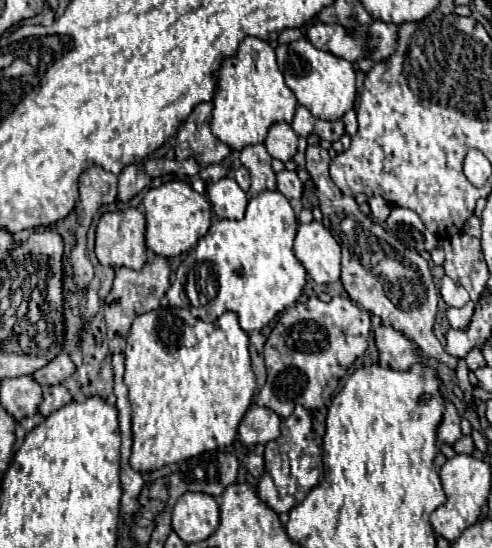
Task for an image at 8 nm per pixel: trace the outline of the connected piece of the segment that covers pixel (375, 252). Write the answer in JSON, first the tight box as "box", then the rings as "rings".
{"box":[305,145,459,369],"rings":[[[309,145],[305,155],[305,169],[315,181],[315,193],[319,197],[319,209],[323,213],[323,219],[329,223],[333,237],[339,241],[343,249],[341,281],[349,297],[367,311],[381,317],[383,323],[389,323],[397,331],[405,333],[407,339],[415,341],[421,347],[421,351],[429,357],[437,359],[439,363],[445,363],[451,369],[457,369],[459,359],[447,355],[443,345],[433,335],[437,289],[433,277],[429,275],[429,269],[425,269],[425,265],[417,261],[417,253],[411,253],[407,247],[403,247],[403,243],[399,243],[399,239],[387,235],[387,231],[379,223],[375,225],[373,219],[363,215],[353,197],[345,197],[339,191],[339,187],[329,179],[329,153],[323,147]]]}

